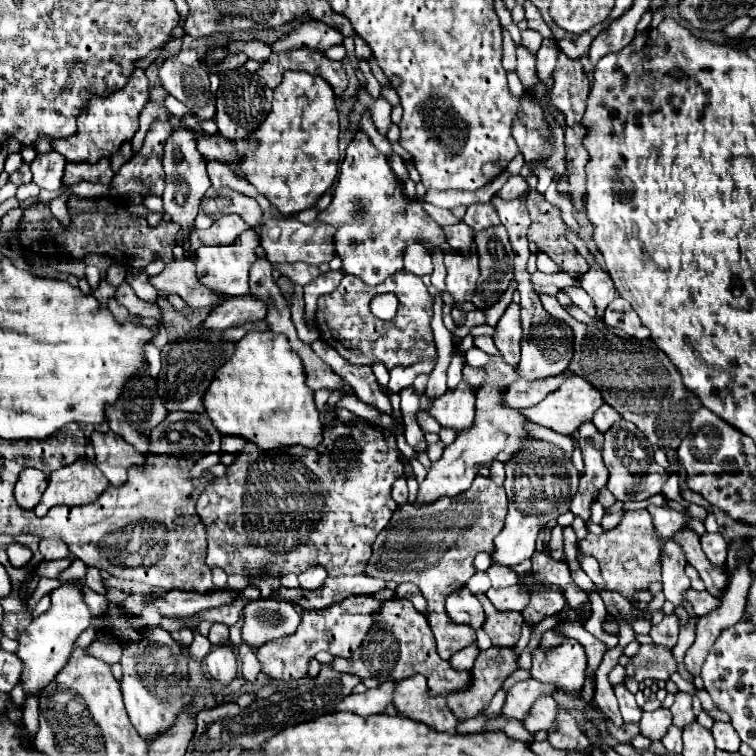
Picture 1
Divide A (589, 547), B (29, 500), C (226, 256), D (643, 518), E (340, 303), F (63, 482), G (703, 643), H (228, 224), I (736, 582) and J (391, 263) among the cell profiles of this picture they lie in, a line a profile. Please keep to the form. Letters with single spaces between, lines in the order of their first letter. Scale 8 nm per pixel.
A D
B
C
E
F
G I
H
J

